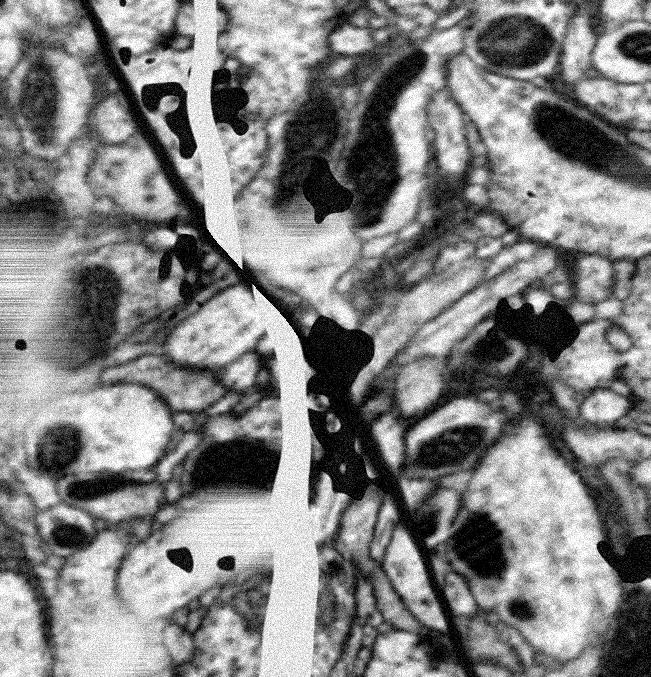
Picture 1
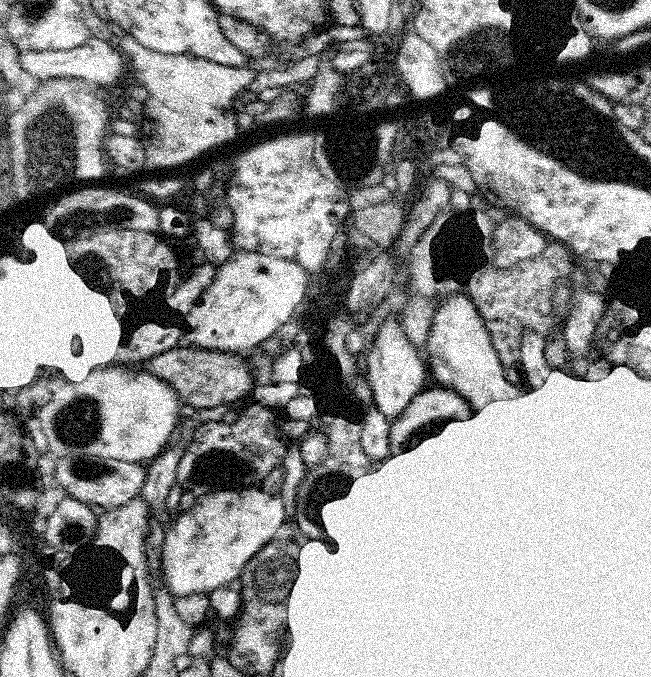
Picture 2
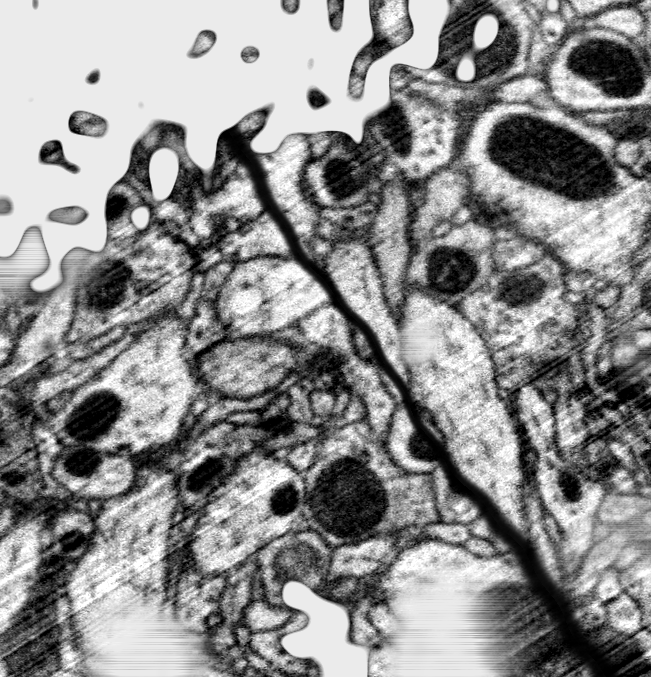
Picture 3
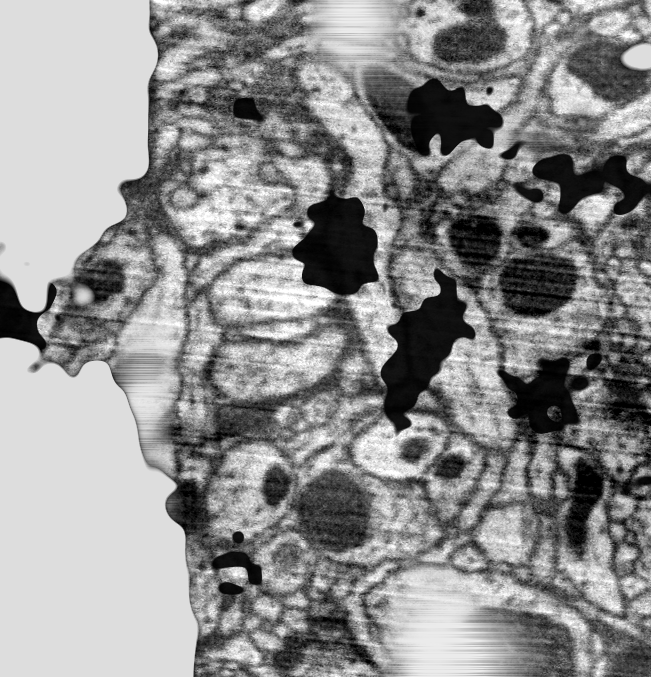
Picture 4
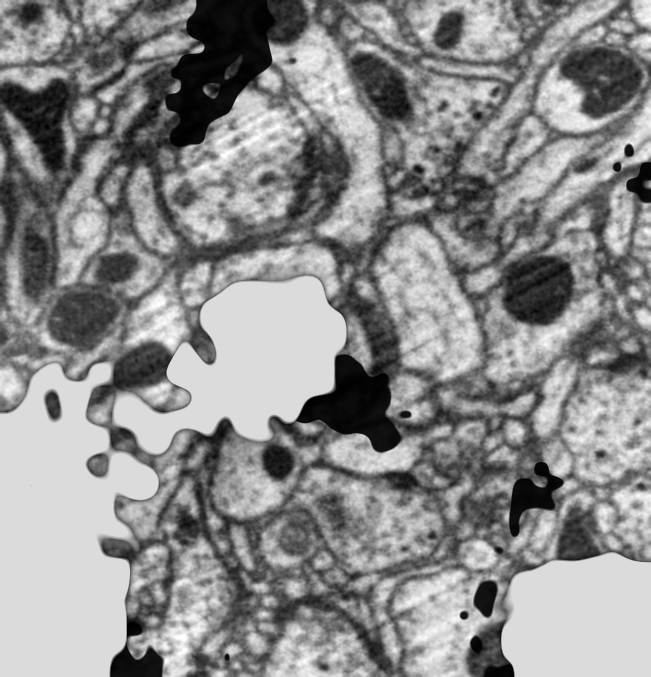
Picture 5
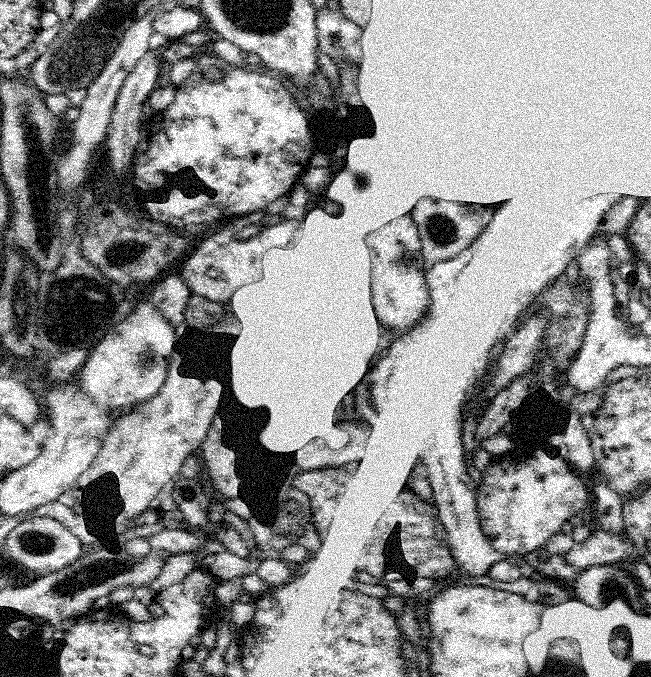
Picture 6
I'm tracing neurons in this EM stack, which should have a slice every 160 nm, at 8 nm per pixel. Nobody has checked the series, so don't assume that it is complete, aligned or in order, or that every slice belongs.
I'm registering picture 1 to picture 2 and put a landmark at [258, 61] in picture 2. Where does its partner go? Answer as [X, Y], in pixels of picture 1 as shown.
[247, 41]

